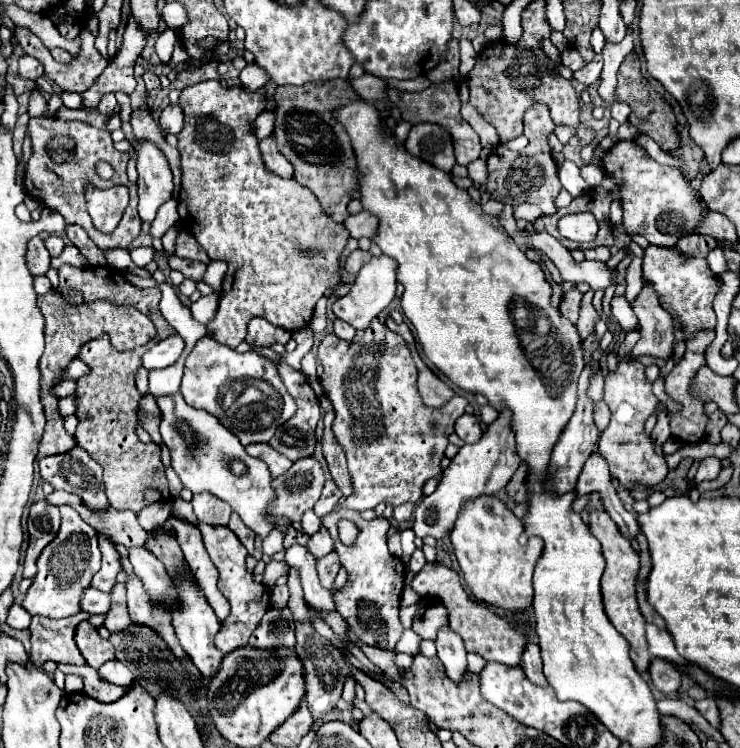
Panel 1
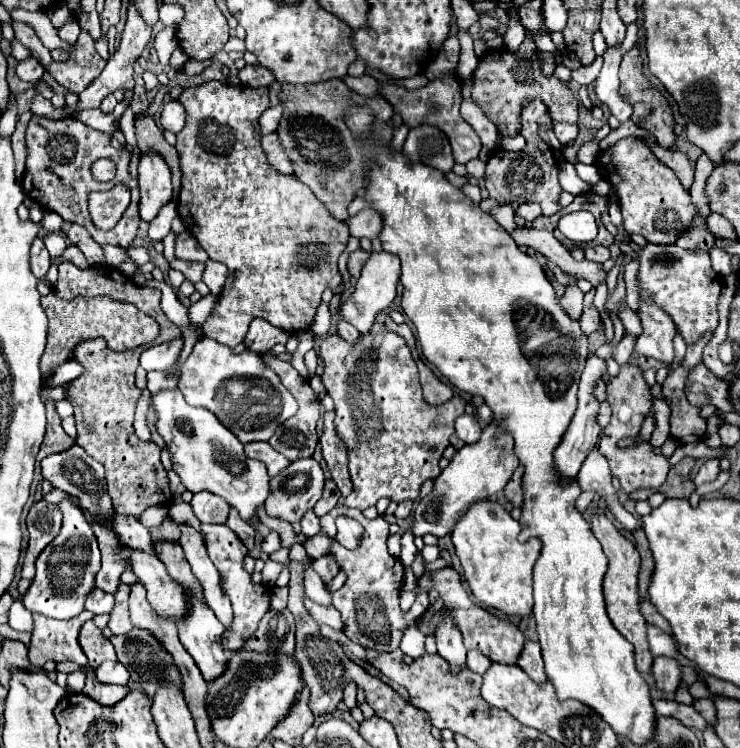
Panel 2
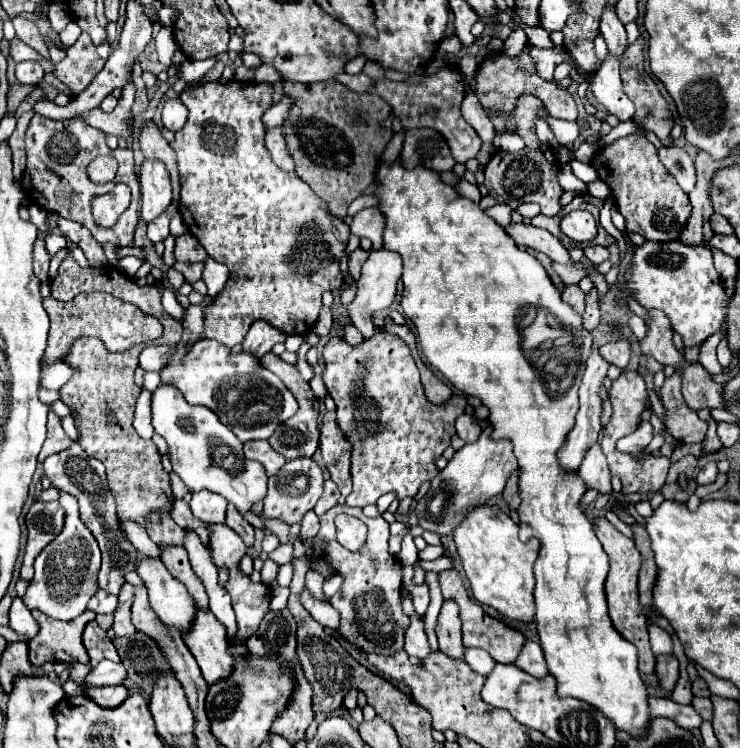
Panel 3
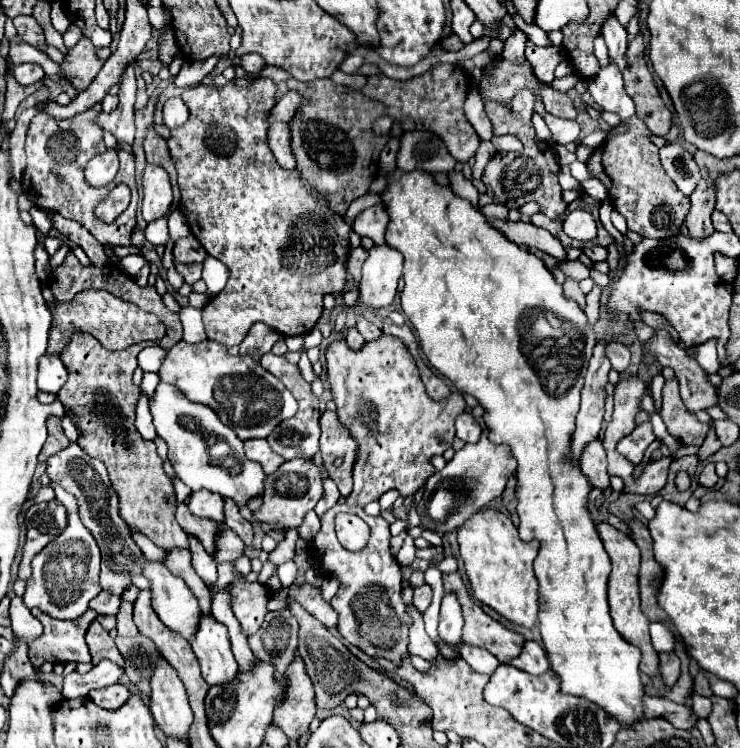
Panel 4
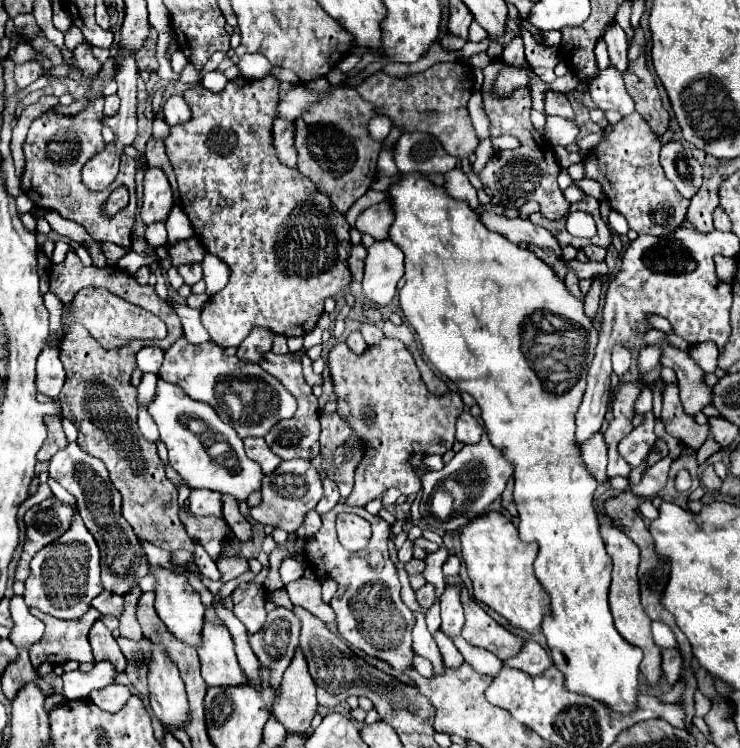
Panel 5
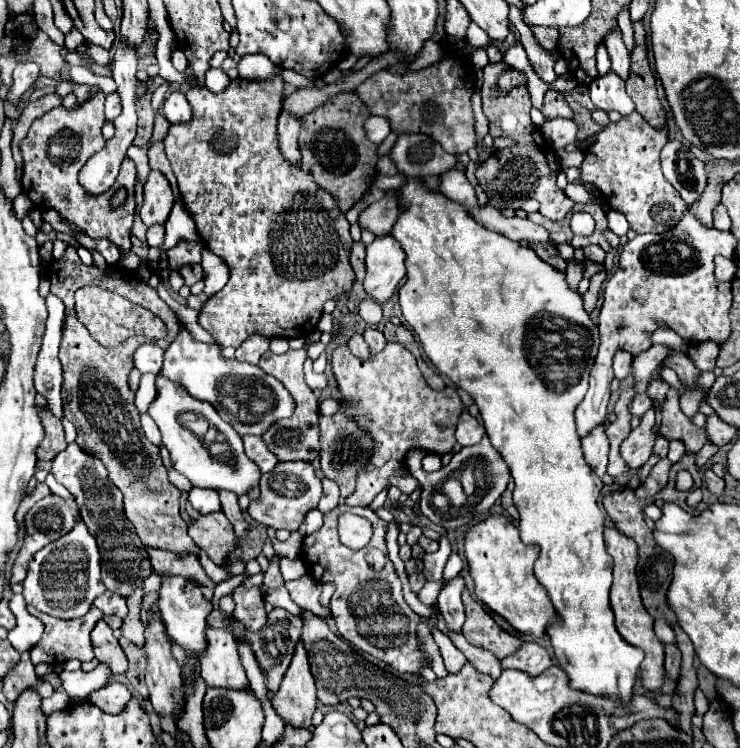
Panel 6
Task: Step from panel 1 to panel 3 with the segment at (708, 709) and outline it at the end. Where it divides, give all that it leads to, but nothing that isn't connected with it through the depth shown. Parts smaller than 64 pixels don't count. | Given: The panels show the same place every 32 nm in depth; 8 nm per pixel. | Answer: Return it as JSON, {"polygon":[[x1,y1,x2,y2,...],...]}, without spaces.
{"polygon":[[694,698,694,700,692,700,692,706,696,708,696,712,698,712,706,722,712,722,714,706,712,706,710,698]]}

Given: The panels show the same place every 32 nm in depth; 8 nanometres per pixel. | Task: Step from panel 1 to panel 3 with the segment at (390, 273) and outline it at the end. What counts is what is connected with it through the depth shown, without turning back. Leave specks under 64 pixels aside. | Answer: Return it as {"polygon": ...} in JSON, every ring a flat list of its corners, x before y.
{"polygon":[[384,248,382,250,370,250,370,256,368,256,368,260,362,266,362,276,358,280,356,296,346,306,346,312,348,312,350,320,352,320,352,324,362,332,364,338,374,334,374,322,372,322,374,312,384,310,384,308,388,308,394,302,396,284,398,284,400,276,402,276,402,260,400,260,400,256,396,252,388,252]]}

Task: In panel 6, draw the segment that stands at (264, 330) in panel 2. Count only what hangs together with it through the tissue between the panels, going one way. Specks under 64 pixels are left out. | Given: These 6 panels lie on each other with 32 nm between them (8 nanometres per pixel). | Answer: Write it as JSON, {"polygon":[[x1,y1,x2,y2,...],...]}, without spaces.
{"polygon":[[256,332,256,334,252,334,250,338,246,338,246,340,240,344,240,348,236,348,236,356,234,356,234,358,240,360,240,362,258,364,260,356,262,356,264,352,268,352,270,340,272,340,272,338,268,338,266,334]]}

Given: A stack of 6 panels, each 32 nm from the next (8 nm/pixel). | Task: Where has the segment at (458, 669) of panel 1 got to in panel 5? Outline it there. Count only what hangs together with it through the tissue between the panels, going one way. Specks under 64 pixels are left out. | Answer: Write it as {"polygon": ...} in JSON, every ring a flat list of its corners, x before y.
{"polygon":[[450,586,444,590,444,594,440,598,440,608,442,608,440,632,444,636,448,636,450,640,454,640,456,636,460,636,462,626,464,626,464,614,462,614,462,604,460,604,456,586]]}

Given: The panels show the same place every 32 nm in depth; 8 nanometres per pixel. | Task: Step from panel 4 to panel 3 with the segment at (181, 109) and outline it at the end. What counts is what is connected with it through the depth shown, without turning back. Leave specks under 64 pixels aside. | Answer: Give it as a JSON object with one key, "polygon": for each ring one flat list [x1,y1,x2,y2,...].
{"polygon":[[178,98,164,102,164,110,162,110,162,126,164,128,178,132,186,124,186,118,188,118,188,110]]}

